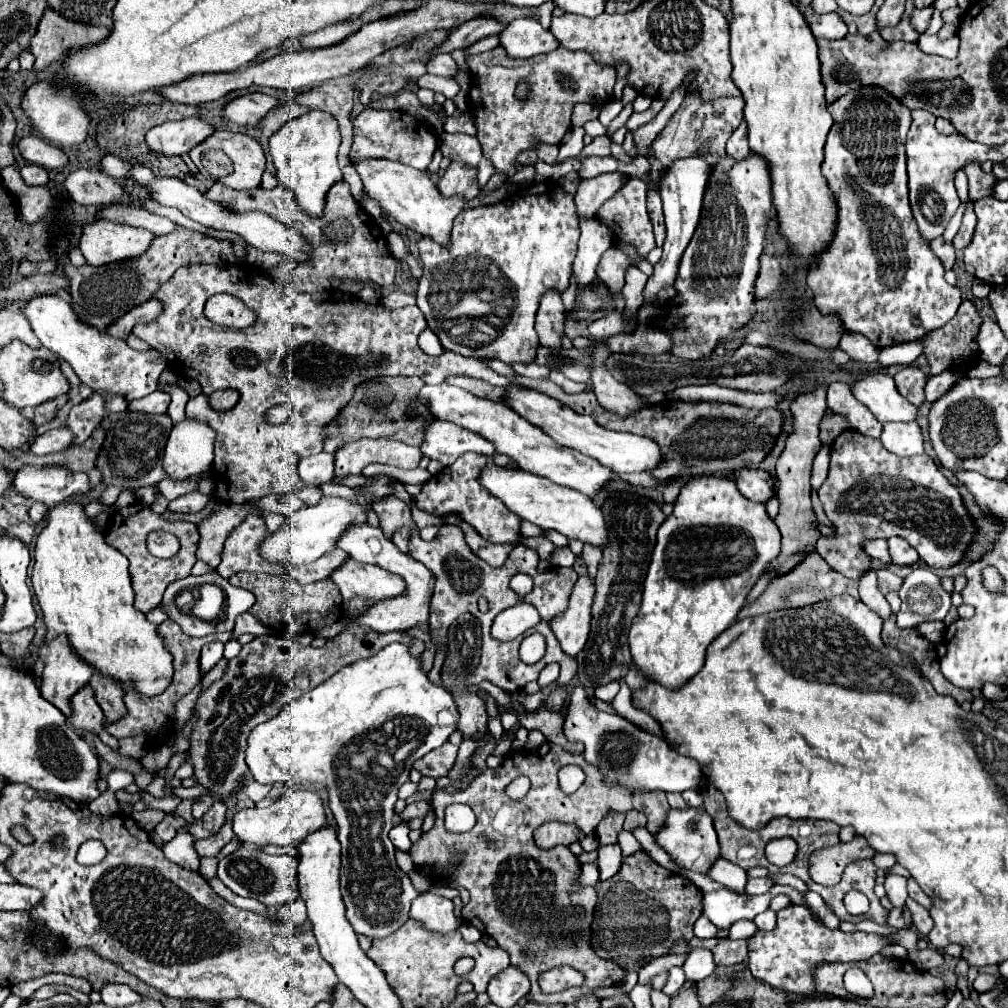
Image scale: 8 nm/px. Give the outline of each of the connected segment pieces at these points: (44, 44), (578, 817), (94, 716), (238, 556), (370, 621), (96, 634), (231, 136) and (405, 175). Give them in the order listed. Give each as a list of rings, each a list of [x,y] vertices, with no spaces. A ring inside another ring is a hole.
[[[47,7],[37,33],[31,37],[31,53],[35,55],[35,71],[45,69],[53,61],[61,61],[69,47],[83,47],[91,43],[99,43],[109,35],[107,27],[77,23],[59,15],[55,9]]]
[[[543,743],[529,755],[525,755],[525,751],[507,753],[501,767],[487,769],[479,775],[479,783],[471,783],[463,795],[447,795],[437,789],[433,793],[433,809],[437,813],[435,825],[423,833],[409,851],[415,869],[435,877],[437,871],[459,861],[451,873],[451,883],[465,887],[471,893],[471,901],[461,909],[463,921],[475,925],[483,935],[491,935],[497,945],[509,953],[511,965],[527,971],[533,1003],[577,1003],[579,997],[595,995],[595,989],[619,985],[627,977],[627,969],[619,967],[615,961],[599,959],[591,947],[589,925],[593,923],[597,891],[595,887],[579,887],[581,863],[565,847],[559,847],[559,853],[553,849],[539,849],[533,843],[533,831],[543,823],[559,821],[577,825],[585,835],[595,835],[595,827],[603,815],[637,809],[647,815],[647,829],[657,835],[671,811],[667,793],[631,793],[623,787],[605,787],[599,769],[585,763],[581,755],[569,755],[559,745]],[[569,763],[575,763],[585,771],[585,785],[581,785],[573,795],[565,795],[557,783],[557,771]],[[519,775],[531,779],[531,789],[521,801],[511,801],[505,795],[505,787]],[[451,803],[465,803],[477,815],[477,825],[469,833],[453,835],[443,827],[445,807]],[[577,893],[583,893],[583,903],[573,903]],[[559,965],[571,965],[573,969],[583,971],[587,975],[587,983],[583,987],[563,991],[561,995],[543,995],[537,985],[537,975]]]
[[[81,687],[73,697],[71,697],[71,715],[69,723],[79,729],[79,731],[95,731],[105,745],[109,745],[113,751],[119,751],[119,741],[103,733],[103,711],[95,701],[95,695],[91,687]]]
[[[249,515],[245,523],[235,527],[225,541],[223,559],[219,563],[219,575],[229,579],[233,573],[239,571],[249,571],[249,573],[259,571],[271,575],[281,575],[289,571],[289,567],[279,567],[259,557],[257,545],[267,537],[267,533],[269,531],[261,515]]]
[[[363,523],[363,527],[351,527],[351,531],[347,531],[347,535],[343,535],[343,539],[339,539],[337,543],[343,551],[347,551],[353,559],[359,559],[361,563],[375,563],[385,571],[397,573],[405,579],[407,583],[407,595],[397,595],[395,599],[383,599],[383,603],[375,603],[365,615],[361,615],[355,621],[347,621],[347,623],[333,623],[329,627],[323,627],[319,631],[313,633],[313,637],[323,637],[323,639],[331,639],[335,635],[339,635],[339,631],[343,631],[345,627],[351,625],[363,625],[363,627],[371,627],[373,631],[379,633],[389,633],[389,631],[405,631],[415,627],[417,623],[423,623],[429,619],[429,601],[433,595],[433,573],[419,563],[417,559],[401,553],[397,549],[397,545],[383,535],[383,531],[379,527],[373,527],[369,523]]]
[[[79,501],[57,503],[47,511],[45,521],[47,525],[43,527],[35,543],[35,565],[31,579],[45,615],[47,641],[57,637],[59,633],[67,633],[69,643],[77,651],[77,655],[97,667],[103,675],[109,675],[121,683],[133,681],[135,689],[147,697],[165,691],[173,679],[173,657],[163,647],[163,639],[157,635],[157,627],[133,607],[129,559],[121,551],[115,551],[115,547],[111,547],[103,539],[103,527],[99,527],[97,521],[85,513],[85,507]]]
[[[215,131],[203,143],[193,147],[189,151],[189,157],[201,169],[203,175],[205,167],[201,167],[201,155],[209,149],[221,149],[235,165],[233,175],[221,177],[223,185],[233,189],[253,189],[261,185],[261,175],[265,171],[265,153],[253,137],[231,131]]]
[[[361,159],[359,163],[355,163],[355,171],[361,175],[361,181],[363,181],[367,195],[371,199],[375,199],[391,219],[399,221],[407,229],[413,229],[421,235],[433,237],[441,245],[449,243],[453,219],[461,213],[465,199],[461,199],[461,197],[445,199],[425,171],[407,167],[399,161]]]

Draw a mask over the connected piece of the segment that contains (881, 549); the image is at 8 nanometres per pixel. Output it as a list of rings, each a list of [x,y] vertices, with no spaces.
[[[873,539],[865,543],[865,551],[873,557],[879,559],[883,563],[891,563],[891,557],[887,555],[887,541],[885,539]]]

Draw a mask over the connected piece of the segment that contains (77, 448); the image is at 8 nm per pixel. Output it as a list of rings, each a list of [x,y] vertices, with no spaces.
[[[97,427],[93,435],[83,443],[83,445],[73,445],[67,451],[61,451],[57,455],[45,455],[45,457],[35,457],[35,455],[25,455],[21,453],[19,457],[11,459],[5,463],[7,469],[17,471],[23,465],[33,465],[33,467],[43,467],[43,465],[65,465],[71,471],[91,471],[95,467],[95,459],[99,457],[99,451],[103,447],[105,439],[105,429]]]

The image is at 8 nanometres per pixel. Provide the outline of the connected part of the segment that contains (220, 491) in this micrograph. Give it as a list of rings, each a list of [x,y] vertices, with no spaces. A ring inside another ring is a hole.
[[[191,265],[191,267],[181,267],[175,275],[173,275],[173,279],[169,281],[169,283],[165,283],[161,289],[159,289],[159,293],[155,295],[157,299],[161,299],[163,301],[163,313],[157,317],[157,321],[153,321],[153,323],[149,323],[149,325],[135,325],[133,327],[133,333],[139,337],[139,339],[143,339],[143,341],[147,341],[153,349],[157,349],[163,357],[167,357],[167,363],[169,363],[169,369],[175,373],[175,375],[181,375],[181,377],[191,377],[191,379],[197,379],[199,383],[201,383],[201,387],[203,387],[203,393],[200,395],[190,398],[186,404],[185,414],[186,417],[197,419],[198,421],[204,421],[205,423],[209,423],[215,431],[217,431],[217,441],[215,441],[215,461],[213,461],[213,477],[219,481],[217,483],[217,497],[221,499],[221,501],[229,501],[229,503],[245,503],[245,501],[257,501],[259,497],[263,497],[263,495],[269,495],[269,493],[295,493],[297,497],[301,497],[307,505],[315,505],[315,503],[319,503],[319,499],[321,499],[321,491],[317,489],[317,487],[307,487],[303,481],[301,481],[301,477],[299,477],[299,473],[297,473],[297,465],[299,465],[299,461],[303,459],[303,457],[309,457],[309,455],[317,455],[317,453],[321,453],[323,451],[323,435],[321,435],[321,429],[327,425],[327,423],[331,423],[337,415],[339,415],[339,411],[347,405],[347,401],[353,397],[353,389],[361,383],[361,381],[365,381],[365,379],[371,379],[371,377],[377,377],[377,375],[417,375],[417,377],[421,377],[427,385],[439,385],[439,383],[443,383],[443,379],[447,377],[447,375],[471,375],[471,377],[477,377],[477,379],[483,379],[483,381],[487,381],[487,383],[491,383],[491,385],[495,385],[495,387],[507,387],[507,385],[511,385],[513,381],[509,381],[509,379],[505,379],[505,377],[501,377],[501,375],[495,375],[495,371],[491,371],[489,367],[485,367],[483,363],[479,363],[479,359],[467,359],[467,357],[463,357],[463,355],[457,355],[457,353],[451,353],[451,351],[445,351],[445,353],[441,353],[439,357],[431,357],[431,355],[425,355],[421,349],[419,349],[419,345],[417,345],[417,337],[419,337],[419,333],[427,327],[427,321],[423,319],[423,313],[419,311],[419,307],[417,305],[411,305],[411,307],[403,307],[403,309],[385,309],[385,307],[381,307],[379,303],[377,305],[365,305],[363,301],[359,301],[357,297],[349,297],[347,293],[343,293],[343,291],[335,291],[335,289],[331,289],[331,291],[323,291],[323,293],[297,293],[297,291],[293,291],[293,287],[289,285],[289,283],[283,283],[283,281],[275,281],[275,279],[271,279],[271,277],[265,277],[263,273],[259,273],[257,269],[243,269],[243,265],[239,267],[239,265],[235,265],[233,269],[223,269],[223,267],[215,267],[215,265]],[[215,293],[231,293],[231,295],[235,295],[235,297],[239,297],[255,315],[257,315],[257,319],[255,319],[255,323],[251,325],[251,327],[247,327],[247,329],[223,329],[223,327],[219,327],[219,325],[215,325],[215,323],[211,323],[207,317],[205,317],[205,313],[203,313],[203,303],[205,303],[205,299],[209,299],[211,295],[215,295]],[[219,389],[237,389],[239,393],[241,393],[241,397],[239,397],[239,403],[231,409],[231,411],[215,411],[209,405],[209,393],[213,393],[213,391],[219,391]],[[279,403],[291,403],[293,405],[293,413],[291,413],[291,417],[283,423],[283,425],[277,425],[277,427],[273,427],[273,425],[269,425],[269,423],[265,423],[265,419],[263,419],[263,413],[269,409],[269,407],[273,407],[273,405],[279,405]]]

